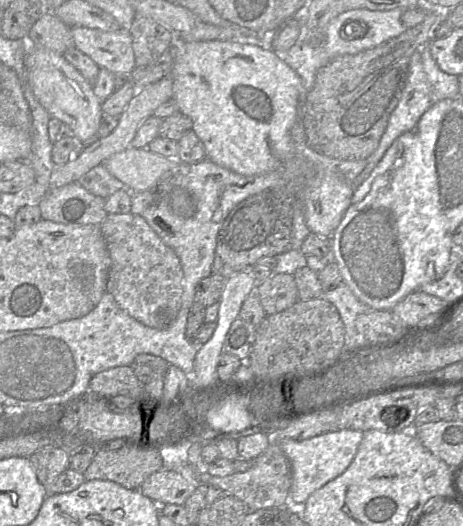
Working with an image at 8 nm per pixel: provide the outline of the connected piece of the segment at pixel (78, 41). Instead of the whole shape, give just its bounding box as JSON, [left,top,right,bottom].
[70,26,136,73]

